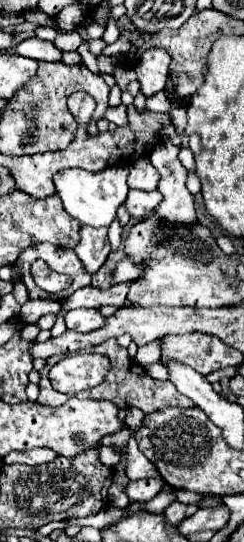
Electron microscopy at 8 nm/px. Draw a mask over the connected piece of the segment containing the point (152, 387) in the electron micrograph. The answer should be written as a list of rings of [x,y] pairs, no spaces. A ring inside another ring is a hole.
[[[109,338],[109,340],[105,340],[105,342],[99,344],[95,350],[109,356],[109,360],[111,360],[111,370],[109,370],[107,378],[105,378],[99,386],[81,392],[81,398],[111,400],[119,410],[139,408],[139,410],[143,410],[145,414],[151,414],[151,412],[157,412],[157,410],[163,410],[163,408],[169,408],[169,406],[179,406],[179,408],[193,408],[193,406],[195,406],[195,402],[191,402],[191,398],[187,398],[187,396],[179,394],[169,380],[153,380],[153,378],[145,372],[143,366],[139,366],[135,360],[129,358],[127,348],[119,346],[119,344],[117,344],[117,338]]]

